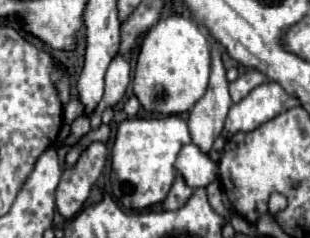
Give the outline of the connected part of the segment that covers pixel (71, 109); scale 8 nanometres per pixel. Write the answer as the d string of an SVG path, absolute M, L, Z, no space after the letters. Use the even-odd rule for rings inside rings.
M75 97L75 99L71 99L71 101L65 105L65 109L63 109L63 119L65 119L67 125L71 125L81 113L83 113L83 105L79 105L79 99Z

